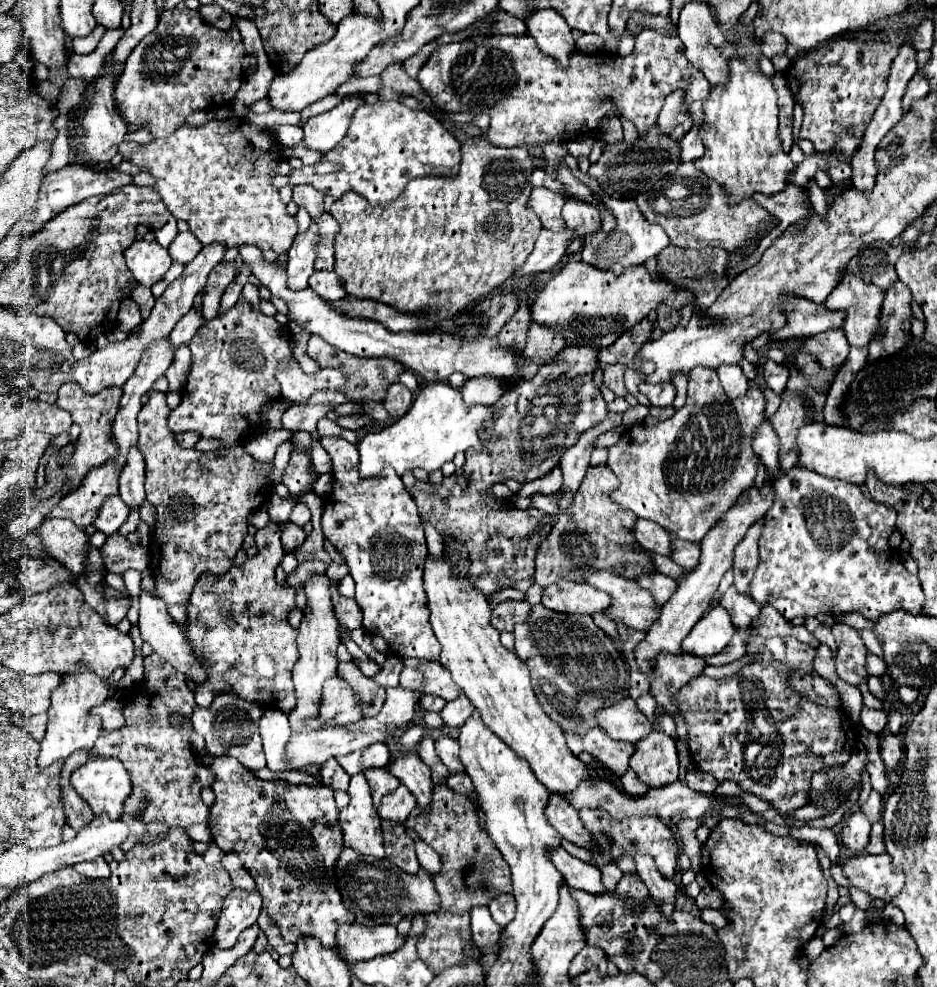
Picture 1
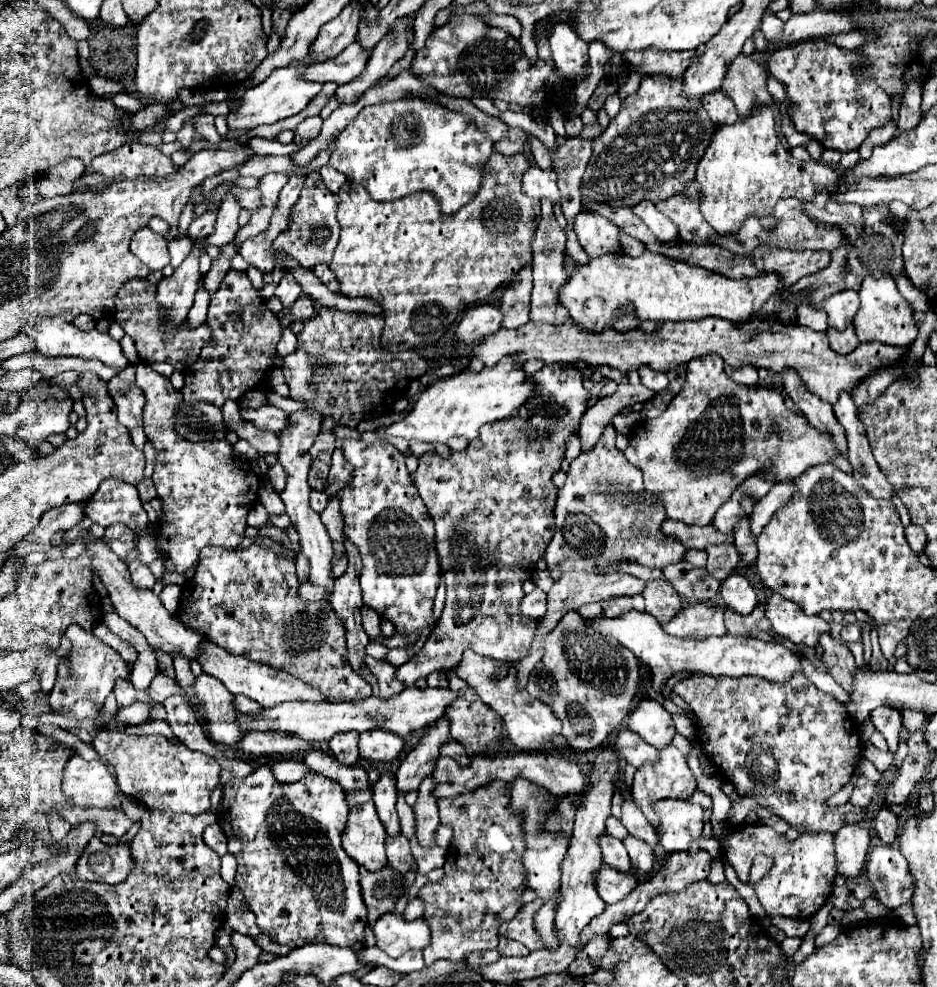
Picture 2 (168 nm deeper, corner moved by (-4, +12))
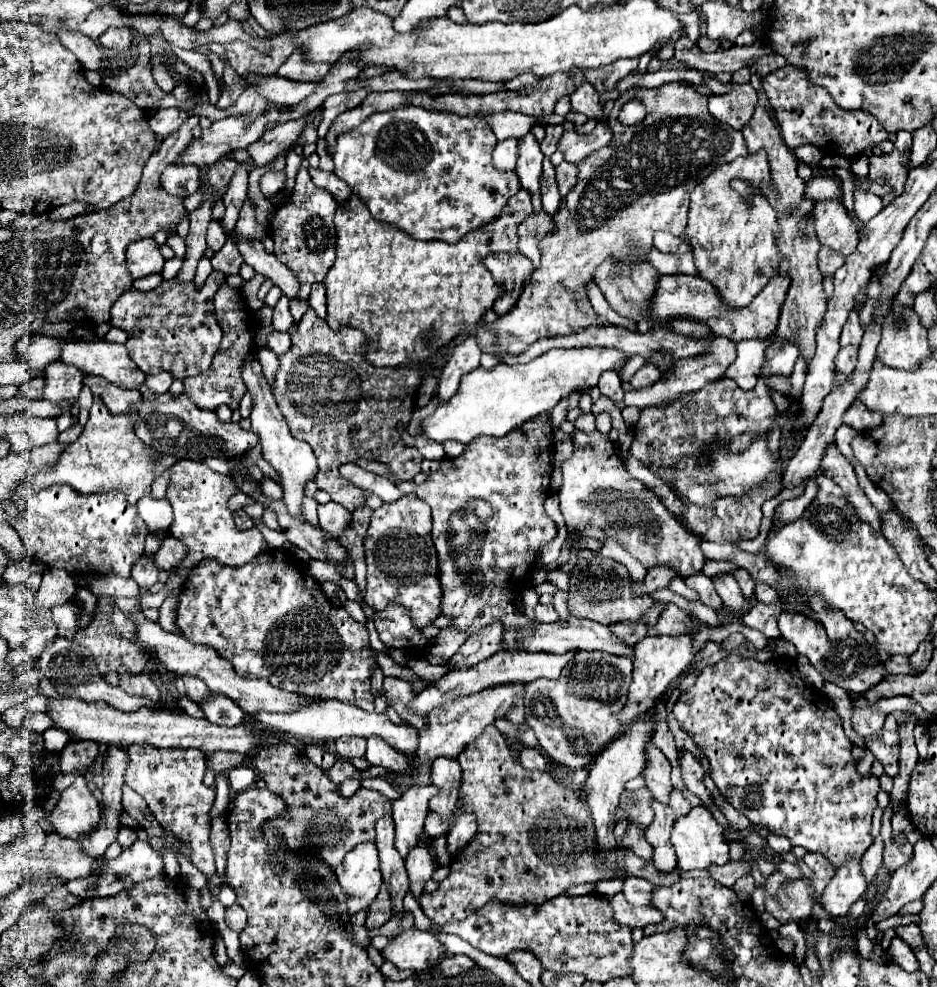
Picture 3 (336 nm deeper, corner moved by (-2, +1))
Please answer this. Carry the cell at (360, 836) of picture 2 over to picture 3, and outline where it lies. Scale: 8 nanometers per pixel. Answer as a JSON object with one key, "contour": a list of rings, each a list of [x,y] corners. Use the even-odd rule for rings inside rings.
{"contour":[[[362,842],[354,846],[334,872],[340,886],[350,894],[350,914],[366,910],[378,896],[382,884],[376,844]]]}

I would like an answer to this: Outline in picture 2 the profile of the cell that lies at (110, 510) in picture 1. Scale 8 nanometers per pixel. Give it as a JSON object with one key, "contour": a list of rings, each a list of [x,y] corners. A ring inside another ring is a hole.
{"contour":[[[106,479],[100,483],[98,491],[86,503],[88,507],[84,507],[84,515],[102,527],[122,523],[130,531],[140,533],[148,525],[136,487],[120,479]]]}

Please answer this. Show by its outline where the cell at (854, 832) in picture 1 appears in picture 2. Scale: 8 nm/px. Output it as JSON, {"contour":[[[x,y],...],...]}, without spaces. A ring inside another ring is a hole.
{"contour":[[[844,825],[836,835],[836,873],[846,881],[860,877],[870,847],[870,831],[860,825]]]}

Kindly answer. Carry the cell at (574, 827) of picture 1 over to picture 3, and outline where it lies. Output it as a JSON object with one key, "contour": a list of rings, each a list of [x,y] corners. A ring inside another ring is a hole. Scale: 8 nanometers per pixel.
{"contour":[[[626,876],[624,878],[624,896],[630,904],[634,906],[642,906],[648,904],[650,906],[650,892],[652,892],[652,884],[644,878],[638,876]]]}

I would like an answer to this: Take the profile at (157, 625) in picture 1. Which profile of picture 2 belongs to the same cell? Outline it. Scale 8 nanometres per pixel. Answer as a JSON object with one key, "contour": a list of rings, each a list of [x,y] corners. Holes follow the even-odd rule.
{"contour":[[[208,639],[202,643],[202,653],[198,657],[198,663],[202,665],[204,673],[220,679],[232,695],[246,695],[252,701],[256,701],[260,707],[274,707],[274,705],[284,703],[284,701],[316,701],[316,703],[318,701],[320,703],[328,701],[328,697],[318,687],[306,685],[304,681],[292,677],[286,671],[272,669],[268,665],[250,661],[250,659],[246,659],[242,655],[230,655],[228,651],[220,649],[218,645],[210,643]]]}

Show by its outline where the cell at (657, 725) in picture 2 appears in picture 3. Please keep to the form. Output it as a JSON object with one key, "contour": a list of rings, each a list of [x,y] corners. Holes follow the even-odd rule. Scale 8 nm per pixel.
{"contour":[[[678,748],[678,760],[680,760],[680,770],[682,770],[682,778],[684,778],[686,788],[702,800],[702,806],[708,806],[712,802],[712,796],[702,784],[704,770],[702,770],[700,762],[684,748]]]}

